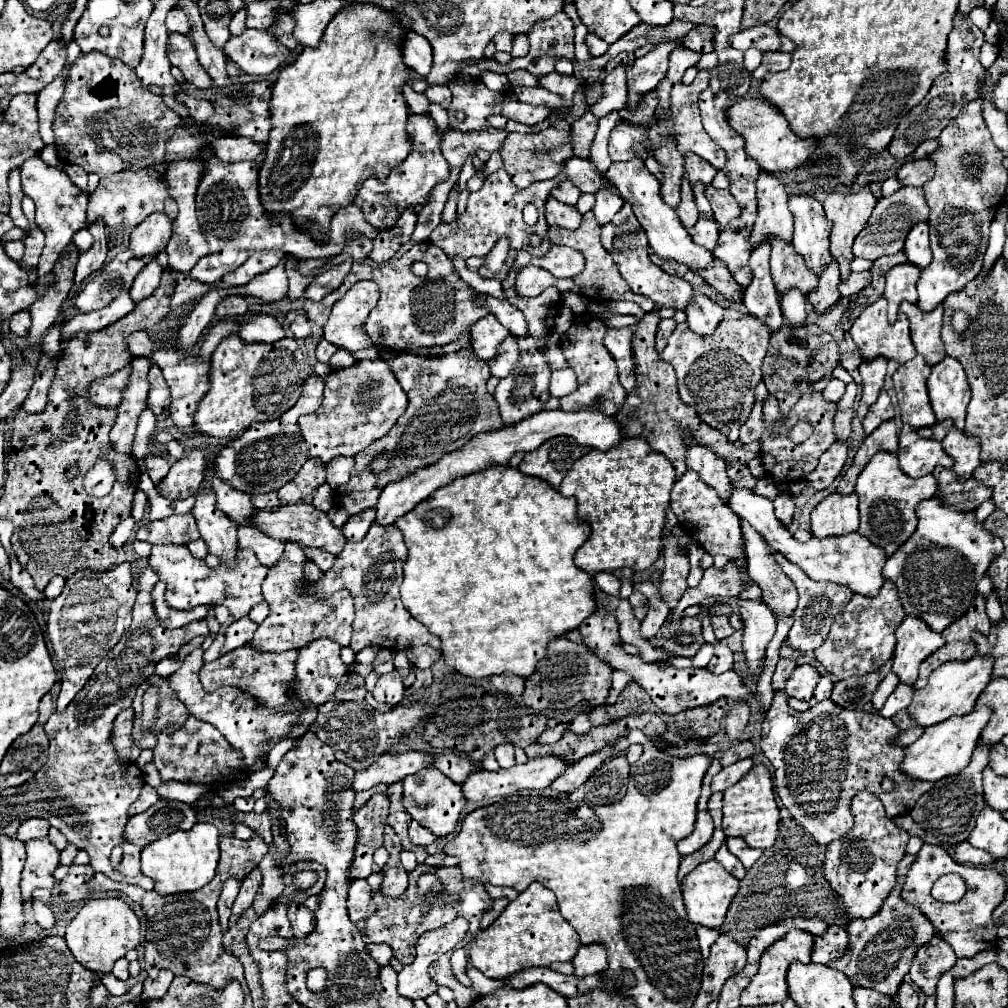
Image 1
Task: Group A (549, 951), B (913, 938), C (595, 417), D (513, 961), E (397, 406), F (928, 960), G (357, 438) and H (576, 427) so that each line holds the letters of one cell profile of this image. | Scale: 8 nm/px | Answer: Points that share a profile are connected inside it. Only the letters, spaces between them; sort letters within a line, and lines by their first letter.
A D
B
C H
E G
F

